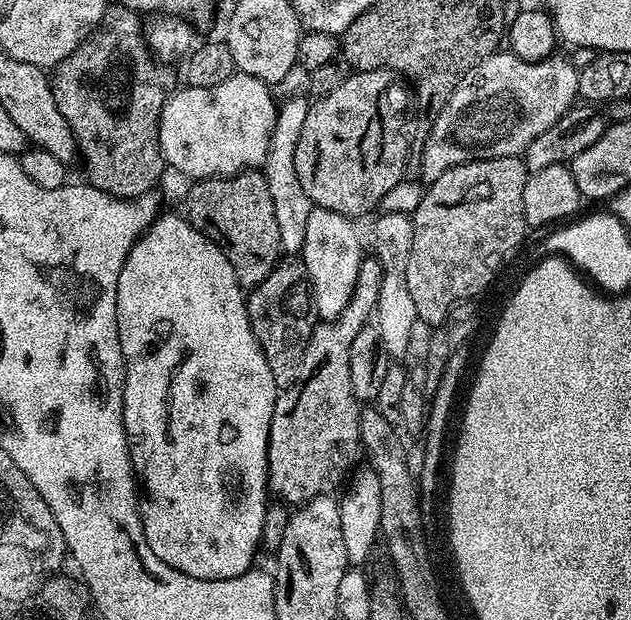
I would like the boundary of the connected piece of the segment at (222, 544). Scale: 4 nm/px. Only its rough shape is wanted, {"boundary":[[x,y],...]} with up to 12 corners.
{"boundary":[[161,213],[116,289],[150,552],[253,569],[278,387],[230,260]]}

